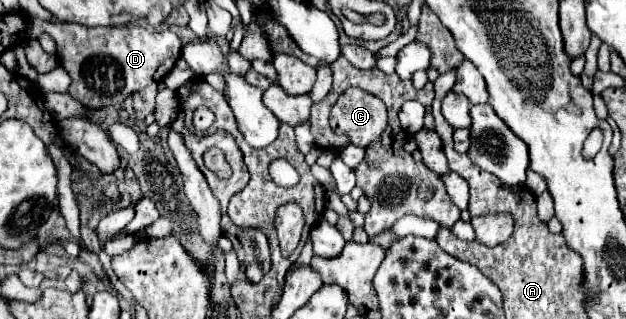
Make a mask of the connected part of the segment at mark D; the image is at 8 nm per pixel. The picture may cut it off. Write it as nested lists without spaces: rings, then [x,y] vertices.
[[[40,18],[28,20],[28,36],[50,34],[58,44],[58,62],[70,74],[70,96],[80,98],[84,106],[104,108],[122,104],[132,92],[146,88],[152,82],[162,82],[174,68],[180,56],[180,38],[172,30],[152,32],[140,26],[110,26],[110,28],[84,28],[66,22],[48,22]]]

